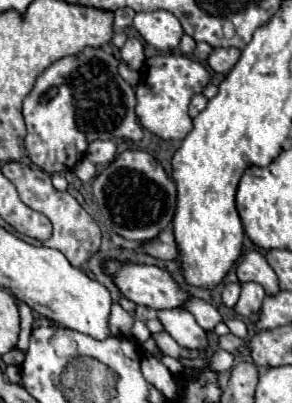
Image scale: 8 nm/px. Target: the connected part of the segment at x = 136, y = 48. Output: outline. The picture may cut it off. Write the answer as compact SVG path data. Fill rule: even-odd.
M136 37L126 41L126 45L120 49L120 55L122 55L122 61L134 71L140 71L142 65L144 65L144 59L146 59L144 57L144 47Z

